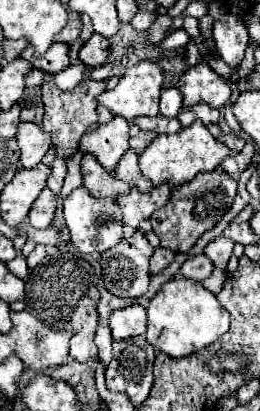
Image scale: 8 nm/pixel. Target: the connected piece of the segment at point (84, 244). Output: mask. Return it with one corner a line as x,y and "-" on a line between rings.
78,187
70,193
70,197
64,201
64,221
70,227
72,243
78,247
78,251
88,255
102,255
110,247
114,247
122,239
124,223
120,219
120,209
116,207
114,199
92,199
84,187

